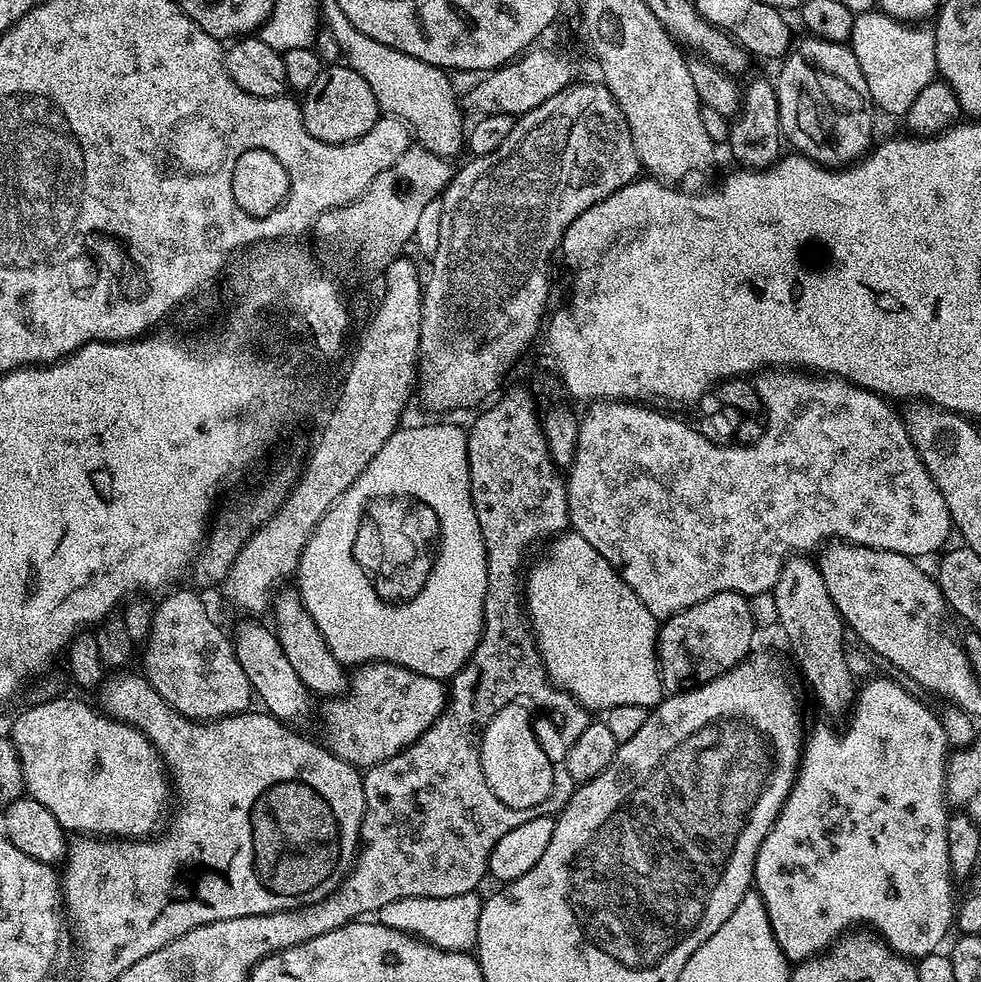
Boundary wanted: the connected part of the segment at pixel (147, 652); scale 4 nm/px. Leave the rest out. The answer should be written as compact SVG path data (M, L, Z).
M176 592L173 596L165 595L164 601L156 604L156 612L152 615L152 629L144 648L143 675L148 681L186 718L191 720L221 720L224 716L237 716L240 712L249 711L254 693L246 678L246 670L242 670L242 662L238 662L233 641L212 621L208 608L192 592Z

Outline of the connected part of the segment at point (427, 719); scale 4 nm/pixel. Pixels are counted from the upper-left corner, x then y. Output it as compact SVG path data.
M374 660L371 664L359 665L351 673L346 698L323 701L328 733L322 740L332 755L367 770L378 762L386 762L386 758L394 758L422 738L422 734L426 734L426 730L430 730L433 722L444 713L445 703L445 681L384 660Z

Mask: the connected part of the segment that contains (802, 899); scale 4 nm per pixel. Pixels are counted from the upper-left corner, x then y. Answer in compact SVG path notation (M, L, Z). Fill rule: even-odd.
M880 676L877 680L868 680L859 685L852 705L851 713L847 717L848 729L839 736L831 723L823 722L816 729L807 733L802 755L800 758L800 770L796 773L796 780L792 784L790 794L762 846L758 850L758 858L754 864L755 891L760 893L762 902L766 906L766 914L770 918L770 926L782 954L790 962L810 960L814 956L832 947L845 932L855 929L857 926L867 926L875 932L884 943L892 947L893 952L899 956L919 958L928 956L931 952L941 947L948 928L953 927L956 918L956 906L958 895L952 889L954 877L950 858L948 857L948 817L950 805L946 799L944 787L944 775L948 772L948 757L950 745L948 735L942 726L939 715L931 712L916 696L911 696L902 685L901 681L887 680Z

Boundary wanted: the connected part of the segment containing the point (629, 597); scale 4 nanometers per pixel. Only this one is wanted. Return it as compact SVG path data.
M565 530L548 546L544 556L533 562L529 572L527 569L522 599L549 680L559 691L568 693L581 708L593 713L606 714L614 706L651 709L659 704L665 691L660 680L660 659L656 657L658 617L646 610L642 598L626 586L610 562L606 562L582 534Z

